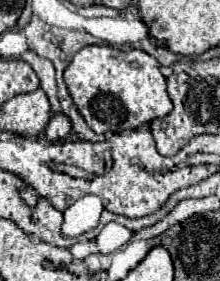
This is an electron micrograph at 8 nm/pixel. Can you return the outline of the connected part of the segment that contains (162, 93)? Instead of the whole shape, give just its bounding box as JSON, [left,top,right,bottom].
[64,46,172,134]

